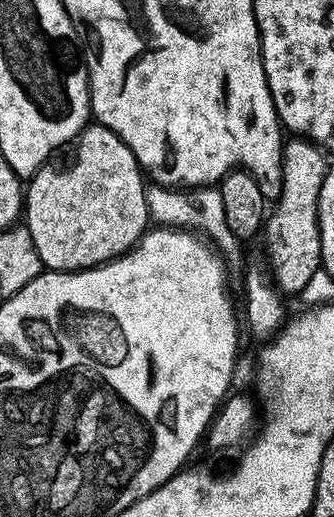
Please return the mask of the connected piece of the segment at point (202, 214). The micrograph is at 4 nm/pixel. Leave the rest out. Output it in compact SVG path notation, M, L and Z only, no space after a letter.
M151 185L145 193L147 213L152 224L161 227L178 227L181 231L190 231L208 241L217 248L223 256L223 262L231 273L239 273L245 267L244 244L229 229L225 221L225 209L221 202L218 186L180 189L178 187L160 187Z

